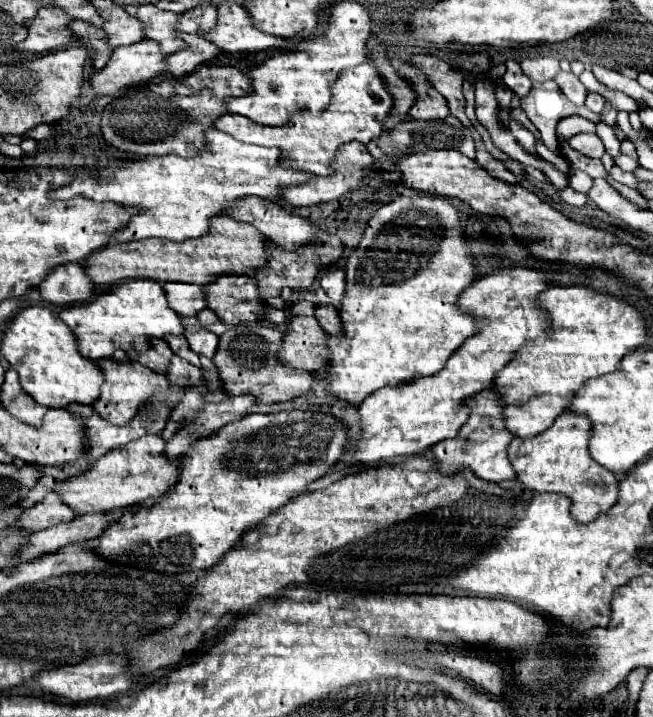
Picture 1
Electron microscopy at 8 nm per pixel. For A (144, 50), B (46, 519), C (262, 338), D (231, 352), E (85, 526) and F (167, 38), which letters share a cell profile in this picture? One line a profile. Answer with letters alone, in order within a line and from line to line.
A
B
C D
E
F

